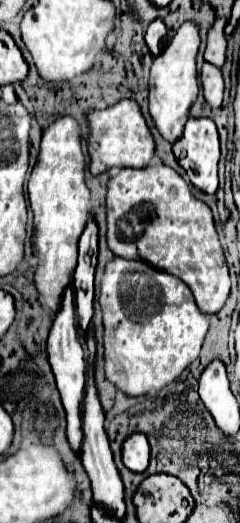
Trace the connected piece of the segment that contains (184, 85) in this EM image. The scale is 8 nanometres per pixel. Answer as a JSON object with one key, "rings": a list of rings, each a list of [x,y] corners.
{"rings":[[[186,21],[176,31],[172,41],[164,49],[164,53],[160,53],[160,57],[154,59],[154,65],[152,65],[152,71],[150,71],[150,81],[148,81],[150,117],[156,125],[156,129],[160,131],[160,135],[170,143],[174,143],[182,137],[184,125],[188,121],[190,107],[194,105],[194,101],[198,97],[198,89],[200,89],[198,87],[198,71],[196,71],[198,47],[200,47],[198,25],[192,23],[192,21]]]}

